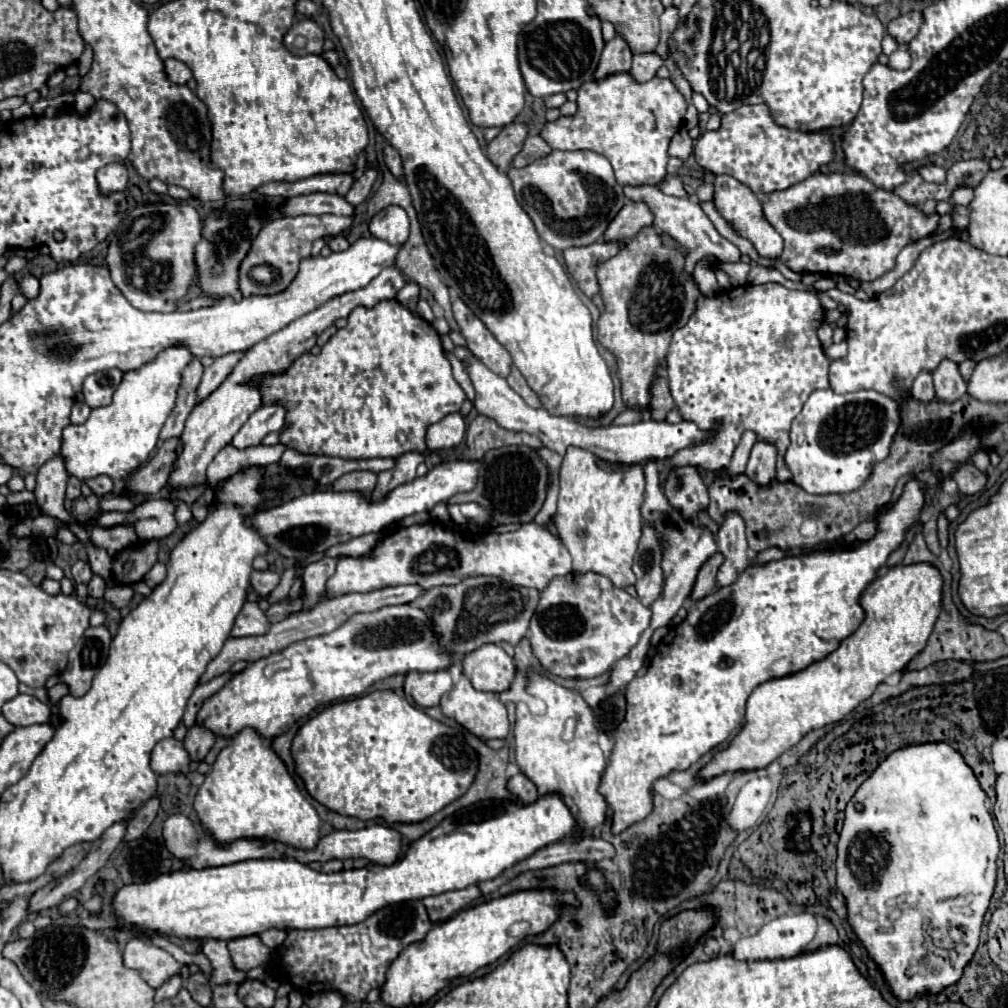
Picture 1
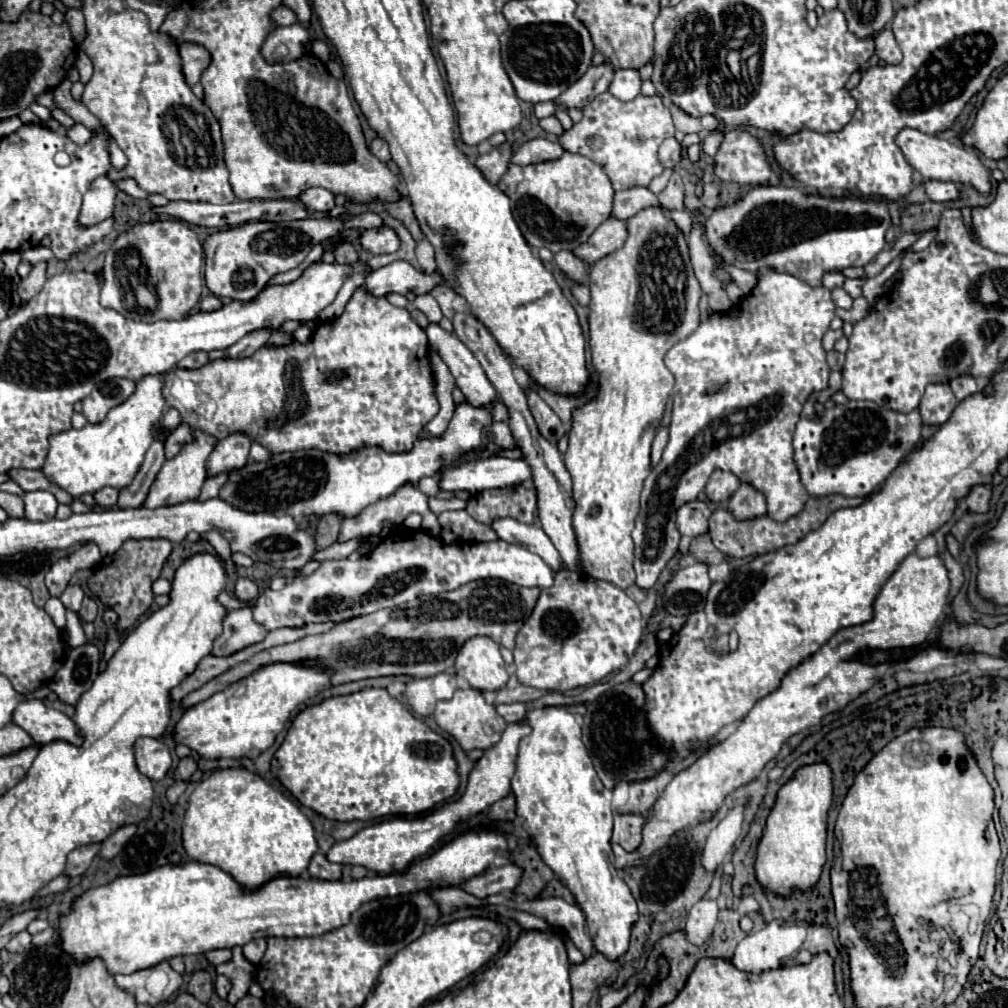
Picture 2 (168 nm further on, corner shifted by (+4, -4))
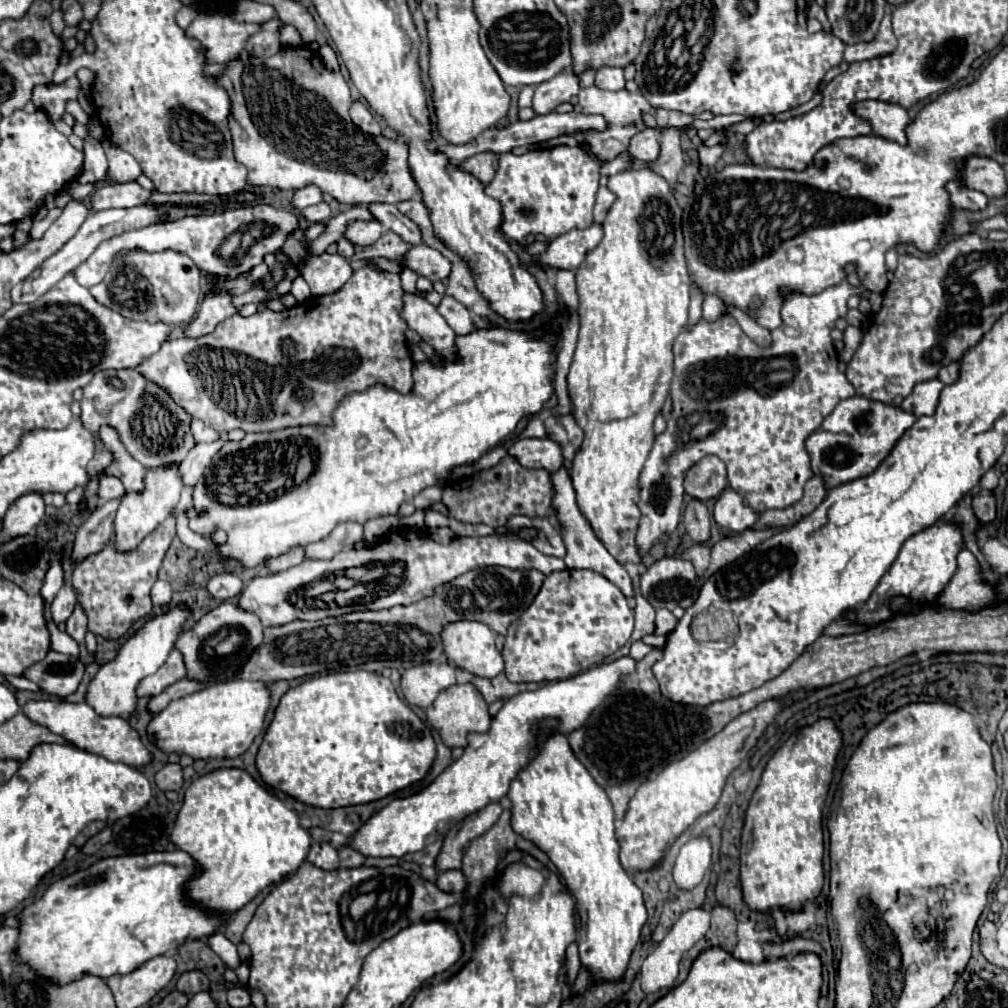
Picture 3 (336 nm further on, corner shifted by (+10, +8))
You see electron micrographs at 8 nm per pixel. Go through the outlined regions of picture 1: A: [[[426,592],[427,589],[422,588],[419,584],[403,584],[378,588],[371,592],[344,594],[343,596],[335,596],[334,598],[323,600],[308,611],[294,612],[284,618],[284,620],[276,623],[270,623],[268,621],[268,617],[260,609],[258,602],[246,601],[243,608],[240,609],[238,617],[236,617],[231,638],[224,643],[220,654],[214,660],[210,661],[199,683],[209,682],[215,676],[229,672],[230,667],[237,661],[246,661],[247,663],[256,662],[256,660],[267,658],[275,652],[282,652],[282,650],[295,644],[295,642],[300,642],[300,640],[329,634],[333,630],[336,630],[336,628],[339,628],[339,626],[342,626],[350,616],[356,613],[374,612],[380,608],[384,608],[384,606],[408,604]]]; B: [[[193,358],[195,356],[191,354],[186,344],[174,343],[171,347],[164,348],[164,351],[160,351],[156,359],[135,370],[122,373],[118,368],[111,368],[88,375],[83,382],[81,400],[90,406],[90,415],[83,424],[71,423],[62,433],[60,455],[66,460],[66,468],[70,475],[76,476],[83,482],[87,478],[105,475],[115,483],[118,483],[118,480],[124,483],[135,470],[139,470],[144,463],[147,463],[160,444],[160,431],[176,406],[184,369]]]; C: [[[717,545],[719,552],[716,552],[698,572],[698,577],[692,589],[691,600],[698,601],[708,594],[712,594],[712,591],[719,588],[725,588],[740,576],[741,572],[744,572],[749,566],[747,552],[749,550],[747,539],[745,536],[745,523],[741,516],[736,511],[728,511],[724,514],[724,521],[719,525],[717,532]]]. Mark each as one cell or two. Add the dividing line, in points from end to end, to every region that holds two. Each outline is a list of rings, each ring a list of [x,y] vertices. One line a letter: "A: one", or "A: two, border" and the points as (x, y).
A: two, border (271, 623), (269, 628), (263, 633), (231, 637)
B: two, border (123, 373), (119, 384), (113, 391), (111, 401), (108, 404), (91, 409)
C: two, border (719, 552), (724, 558), (716, 571), (714, 579), (715, 588)

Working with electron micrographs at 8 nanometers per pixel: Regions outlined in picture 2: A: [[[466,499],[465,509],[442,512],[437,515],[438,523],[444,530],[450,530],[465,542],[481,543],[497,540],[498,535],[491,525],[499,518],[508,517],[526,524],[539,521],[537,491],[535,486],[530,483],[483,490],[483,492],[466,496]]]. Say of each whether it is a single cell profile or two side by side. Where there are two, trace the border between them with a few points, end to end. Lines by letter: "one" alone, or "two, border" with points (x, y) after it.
A: two, border (465, 508), (475, 519), (490, 526)

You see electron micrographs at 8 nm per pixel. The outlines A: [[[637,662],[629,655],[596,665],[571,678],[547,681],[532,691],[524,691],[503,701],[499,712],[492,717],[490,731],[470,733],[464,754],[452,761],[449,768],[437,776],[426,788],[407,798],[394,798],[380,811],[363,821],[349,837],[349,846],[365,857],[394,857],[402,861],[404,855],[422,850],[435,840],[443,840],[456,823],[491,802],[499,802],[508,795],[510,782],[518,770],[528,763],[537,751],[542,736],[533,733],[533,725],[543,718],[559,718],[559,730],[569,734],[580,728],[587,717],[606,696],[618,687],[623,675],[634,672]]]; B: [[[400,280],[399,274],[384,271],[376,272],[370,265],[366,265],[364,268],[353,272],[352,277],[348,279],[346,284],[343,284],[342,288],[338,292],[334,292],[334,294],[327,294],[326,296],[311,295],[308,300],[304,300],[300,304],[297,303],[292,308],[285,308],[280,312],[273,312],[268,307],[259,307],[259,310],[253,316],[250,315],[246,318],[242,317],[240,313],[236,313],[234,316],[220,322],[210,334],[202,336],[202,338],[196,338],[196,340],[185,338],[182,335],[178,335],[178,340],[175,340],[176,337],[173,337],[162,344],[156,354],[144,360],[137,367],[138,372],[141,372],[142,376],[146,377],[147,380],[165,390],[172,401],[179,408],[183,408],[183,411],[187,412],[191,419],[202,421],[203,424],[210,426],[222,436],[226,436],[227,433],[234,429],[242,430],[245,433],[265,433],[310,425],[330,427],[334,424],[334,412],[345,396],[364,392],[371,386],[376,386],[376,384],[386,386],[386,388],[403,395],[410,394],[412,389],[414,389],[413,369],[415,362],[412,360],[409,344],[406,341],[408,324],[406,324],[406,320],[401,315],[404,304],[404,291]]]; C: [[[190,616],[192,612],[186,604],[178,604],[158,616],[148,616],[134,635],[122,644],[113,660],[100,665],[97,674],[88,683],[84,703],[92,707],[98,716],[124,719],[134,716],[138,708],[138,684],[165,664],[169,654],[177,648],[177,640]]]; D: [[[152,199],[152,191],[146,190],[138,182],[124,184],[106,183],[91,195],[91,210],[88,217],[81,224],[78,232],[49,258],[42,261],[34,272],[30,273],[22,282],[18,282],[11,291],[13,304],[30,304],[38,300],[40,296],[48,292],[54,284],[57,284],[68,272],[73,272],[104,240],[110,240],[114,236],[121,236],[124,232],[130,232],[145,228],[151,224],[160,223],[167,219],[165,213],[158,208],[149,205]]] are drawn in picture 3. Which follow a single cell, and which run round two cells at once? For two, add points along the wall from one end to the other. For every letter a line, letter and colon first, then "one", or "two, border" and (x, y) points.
A: one
B: one
C: one
D: two, border (148, 205), (119, 207), (91, 210)

